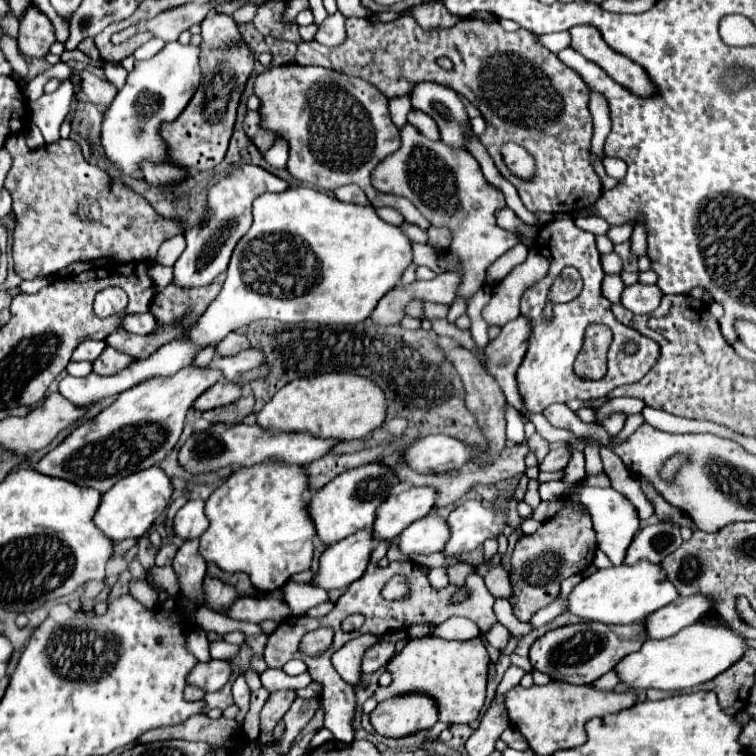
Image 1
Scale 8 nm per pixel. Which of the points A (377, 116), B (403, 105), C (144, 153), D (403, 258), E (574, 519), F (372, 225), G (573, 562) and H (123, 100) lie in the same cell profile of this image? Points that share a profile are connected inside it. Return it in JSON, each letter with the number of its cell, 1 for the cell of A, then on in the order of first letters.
{"A":1,"B":2,"C":3,"D":4,"E":5,"F":4,"G":5,"H":3}

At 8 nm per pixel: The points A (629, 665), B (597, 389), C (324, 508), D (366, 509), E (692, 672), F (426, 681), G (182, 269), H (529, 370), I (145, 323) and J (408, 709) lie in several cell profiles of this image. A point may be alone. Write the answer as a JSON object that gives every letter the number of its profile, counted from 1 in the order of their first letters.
{"A":1,"B":2,"C":3,"D":3,"E":1,"F":4,"G":5,"H":2,"I":6,"J":7}

